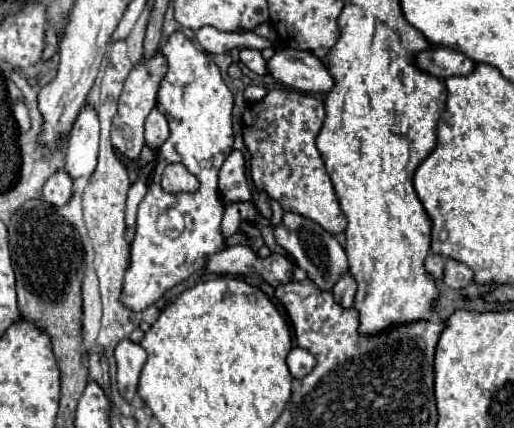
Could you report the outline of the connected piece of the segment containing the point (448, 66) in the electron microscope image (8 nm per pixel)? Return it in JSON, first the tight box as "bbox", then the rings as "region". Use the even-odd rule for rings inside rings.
{"bbox":[416,47,476,79],"region":[[[434,47],[418,53],[416,65],[438,79],[448,79],[454,75],[470,75],[476,67],[476,63],[468,59],[464,53],[448,47]]]}

